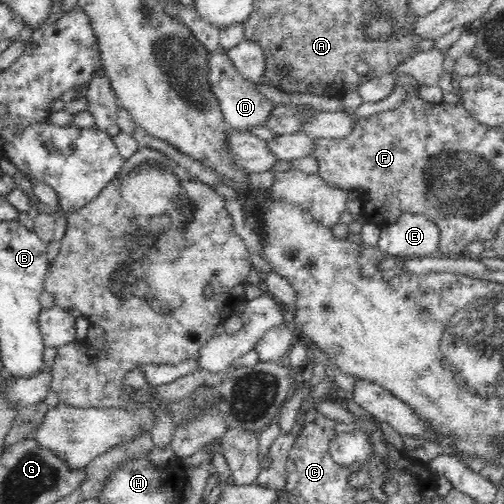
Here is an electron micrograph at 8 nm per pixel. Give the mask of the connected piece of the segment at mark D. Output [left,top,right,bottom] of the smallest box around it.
[209,53,276,133]

